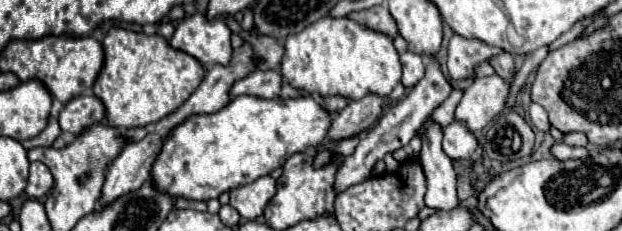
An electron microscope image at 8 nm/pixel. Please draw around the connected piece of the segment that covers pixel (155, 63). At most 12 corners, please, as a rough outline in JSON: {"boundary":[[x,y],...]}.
{"boundary":[[113,26],[93,94],[105,124],[173,114],[205,68],[163,36]]}

